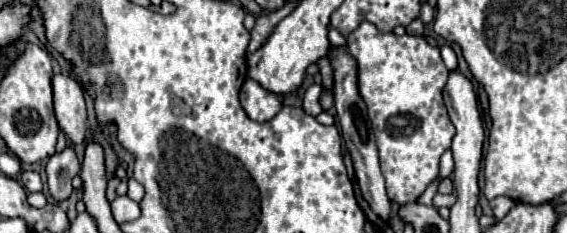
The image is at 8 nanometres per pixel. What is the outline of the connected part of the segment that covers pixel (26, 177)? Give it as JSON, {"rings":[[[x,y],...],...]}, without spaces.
{"rings":[[[23,172],[23,186],[31,192],[41,192],[43,190],[41,176],[37,172]]]}

